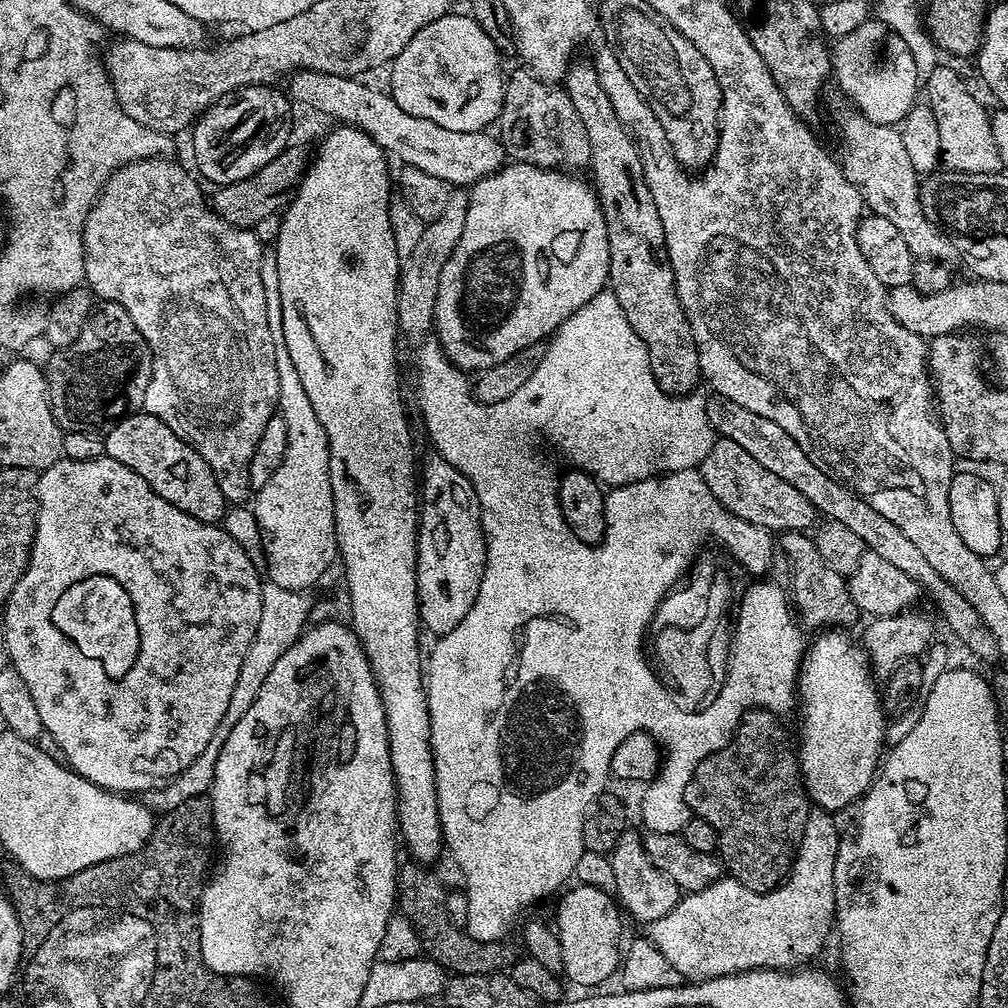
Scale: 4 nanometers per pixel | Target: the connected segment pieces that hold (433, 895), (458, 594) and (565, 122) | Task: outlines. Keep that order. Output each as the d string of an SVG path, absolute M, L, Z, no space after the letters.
M408 862L398 872L399 911L415 926L427 958L455 975L494 975L511 970L518 959L515 946L509 942L484 944L475 941L463 927L453 925L445 904L446 887L432 871L431 867L419 862Z
M432 454L422 464L422 503L416 537L416 593L420 603L420 623L439 638L450 634L474 606L486 562L486 546L480 519L476 516L476 496L470 494L470 478L454 470L446 458Z
M523 66L517 68L504 85L504 101L498 119L498 139L505 153L513 161L549 170L587 169L592 162L590 138L567 91L559 83L541 80Z

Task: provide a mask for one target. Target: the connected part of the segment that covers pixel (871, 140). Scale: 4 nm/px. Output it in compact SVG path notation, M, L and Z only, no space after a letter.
M849 110L840 124L840 140L844 145L838 153L838 161L844 169L844 177L855 188L860 189L867 211L874 216L887 218L902 234L906 246L910 246L913 257L921 260L952 262L958 253L954 242L922 210L920 201L921 177L910 162L902 142L900 128L890 125L878 125L857 110Z

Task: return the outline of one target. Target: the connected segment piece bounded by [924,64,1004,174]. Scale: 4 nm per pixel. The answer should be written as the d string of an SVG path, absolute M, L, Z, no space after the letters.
M946 64L937 65L933 73L924 80L924 92L926 90L928 94L926 104L933 110L938 125L941 163L953 172L982 174L1001 172L1004 170L1002 158L999 157L998 146L994 143L989 113L987 110L985 112L983 106L970 96L963 86L966 86L965 81Z

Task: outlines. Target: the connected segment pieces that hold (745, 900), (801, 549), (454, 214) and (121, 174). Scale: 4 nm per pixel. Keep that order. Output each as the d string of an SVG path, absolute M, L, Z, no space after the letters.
M809 811L800 851L796 853L788 879L768 892L751 892L735 882L717 882L697 892L681 895L670 914L652 921L650 939L654 947L662 950L674 970L678 970L688 982L732 976L736 972L750 972L753 968L796 970L811 965L815 961L812 959L823 950L828 935L834 932L834 862L838 858L842 832L836 820L831 812Z
M789 532L783 540L784 556L788 559L789 570L792 571L790 600L799 623L808 630L816 627L819 629L821 626L848 626L844 624L854 623L856 616L858 617L858 609L848 592L848 580L821 558L816 549L815 539L804 532Z
M464 190L449 191L442 214L438 214L434 222L424 225L418 246L408 260L403 261L398 294L398 318L400 332L408 335L413 342L425 339L433 331L438 282L442 282L442 266L446 266L450 254L454 254L454 246L458 246L458 238L462 238L462 230L466 226L468 197L469 193Z
M172 158L134 160L117 170L100 189L84 227L84 279L87 287L91 288L101 301L113 300L115 304L122 305L126 314L134 318L134 326L138 326L142 338L146 338L148 349L152 352L152 377L146 386L143 411L166 422L166 426L170 426L170 430L174 430L178 438L185 440L203 458L218 482L218 490L222 490L229 505L243 505L248 492L250 496L253 491L248 471L250 458L254 458L254 446L258 446L258 438L262 438L266 422L270 422L270 418L277 415L280 402L278 366L275 364L276 346L272 341L270 326L267 325L266 292L263 290L260 269L266 248L253 229L236 228L233 224L227 224L210 207L206 192L204 196L203 190L200 189L201 181L191 171L188 173L182 165L168 159Z

